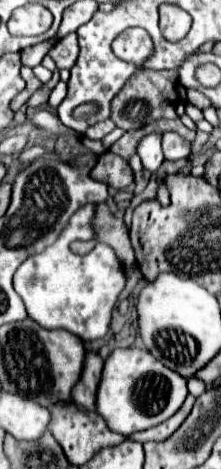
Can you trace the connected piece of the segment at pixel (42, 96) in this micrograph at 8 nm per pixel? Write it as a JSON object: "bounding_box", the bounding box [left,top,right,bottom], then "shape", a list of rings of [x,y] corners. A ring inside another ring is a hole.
{"bounding_box":[27,72,59,108],"shape":[[[53,72],[53,78],[47,82],[47,84],[43,84],[29,100],[27,100],[27,108],[37,108],[37,106],[43,106],[47,100],[49,100],[49,94],[51,94],[51,90],[55,88],[55,84],[59,82],[59,72]]]}

